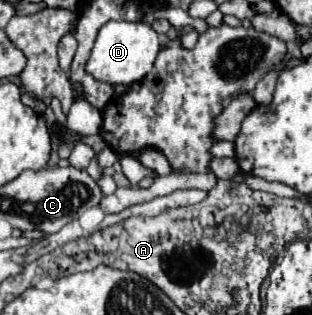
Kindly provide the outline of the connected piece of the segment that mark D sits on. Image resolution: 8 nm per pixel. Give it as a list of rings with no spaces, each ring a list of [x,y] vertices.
[[[109,21],[99,29],[85,69],[99,81],[105,81],[111,85],[131,85],[135,81],[141,81],[153,69],[159,49],[161,49],[159,35],[151,25],[143,21],[137,21],[137,23]]]

